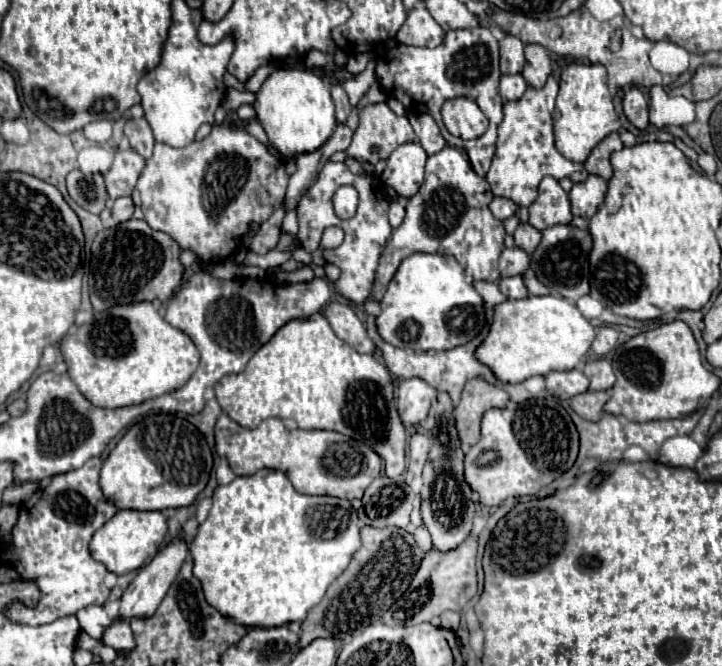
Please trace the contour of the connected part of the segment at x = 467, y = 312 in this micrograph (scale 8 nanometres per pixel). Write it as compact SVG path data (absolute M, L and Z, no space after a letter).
M413 252L407 256L395 276L391 278L381 302L381 314L377 316L377 332L379 336L403 350L449 350L451 346L459 346L463 342L469 342L473 336L477 336L485 326L485 312L483 312L483 300L475 292L471 284L465 282L463 268L459 262L451 256L443 254L425 254L425 252Z

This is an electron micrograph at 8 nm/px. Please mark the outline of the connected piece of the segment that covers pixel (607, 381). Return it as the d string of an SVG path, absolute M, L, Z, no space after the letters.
M599 358L599 360L589 360L583 368L585 376L589 378L589 388L591 390L611 390L615 384L615 374L609 364L609 360Z

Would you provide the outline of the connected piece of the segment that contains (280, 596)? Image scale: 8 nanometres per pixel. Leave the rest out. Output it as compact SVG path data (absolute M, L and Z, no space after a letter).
M265 468L265 470L259 470L257 474L239 476L231 484L215 488L215 492L213 492L213 508L209 510L207 520L203 524L199 524L197 536L189 544L189 552L193 556L193 574L199 578L203 594L205 594L207 602L211 602L211 606L215 606L225 618L231 618L231 622L235 622L235 624L251 626L251 628L271 628L271 626L285 626L289 622L303 622L307 618L307 612L321 602L321 598L325 596L325 590L329 588L329 584L347 568L351 556L355 554L355 550L359 550L359 546L361 546L359 520L357 520L357 512L353 510L351 502L341 500L341 498L331 498L331 496L299 494L291 486L289 478L283 472Z

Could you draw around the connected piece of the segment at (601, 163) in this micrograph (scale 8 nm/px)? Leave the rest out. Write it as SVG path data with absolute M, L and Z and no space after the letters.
M617 132L609 134L607 138L603 138L603 140L591 150L589 158L585 160L585 168L587 168L587 172L589 172L589 174L597 174L597 176L609 180L611 174L613 174L611 164L609 164L609 156L611 156L611 152L621 150L621 148L623 148L623 144L621 144Z

